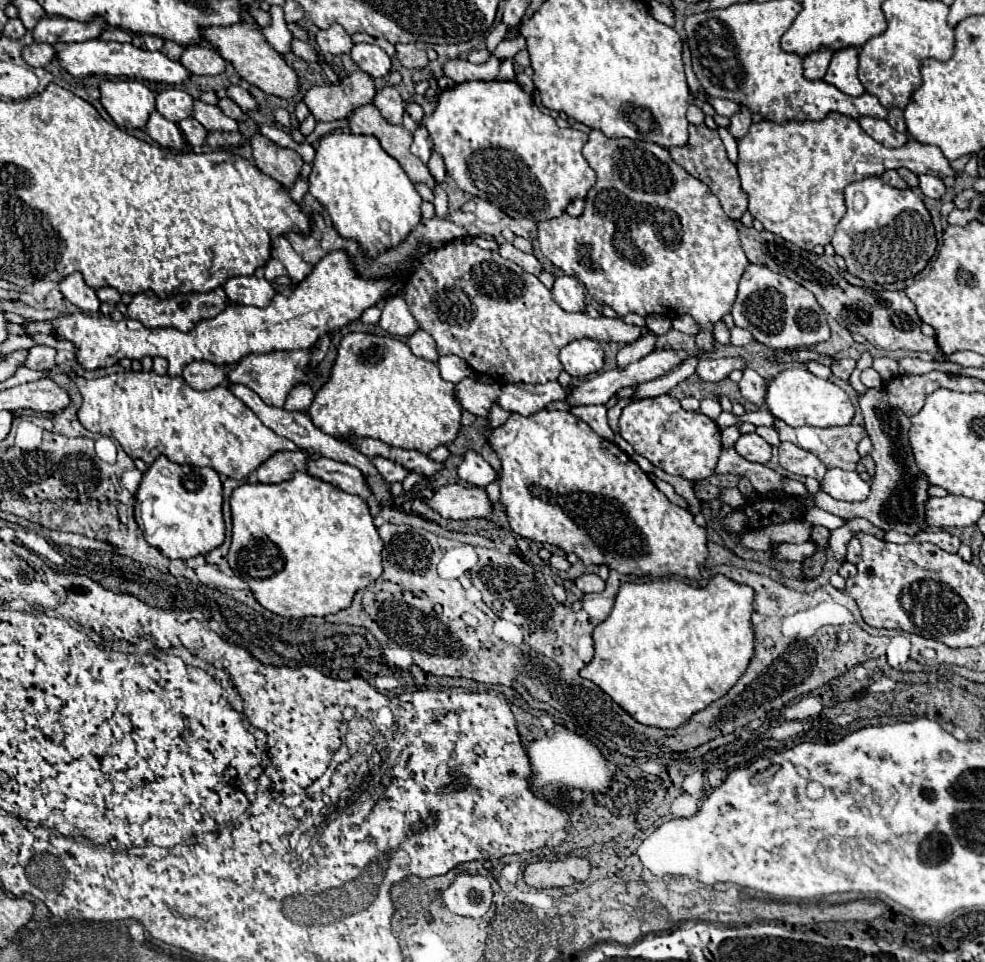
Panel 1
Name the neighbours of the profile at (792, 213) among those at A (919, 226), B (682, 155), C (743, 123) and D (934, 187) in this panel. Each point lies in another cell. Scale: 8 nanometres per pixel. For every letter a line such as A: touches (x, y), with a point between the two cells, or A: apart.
A: touches (844, 201)
B: touches (741, 186)
C: touches (746, 132)
D: touches (931, 175)

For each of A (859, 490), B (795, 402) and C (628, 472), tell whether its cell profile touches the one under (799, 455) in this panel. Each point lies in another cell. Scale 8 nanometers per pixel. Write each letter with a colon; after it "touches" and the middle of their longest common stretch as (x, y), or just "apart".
A: touches (823, 477)
B: apart
C: apart

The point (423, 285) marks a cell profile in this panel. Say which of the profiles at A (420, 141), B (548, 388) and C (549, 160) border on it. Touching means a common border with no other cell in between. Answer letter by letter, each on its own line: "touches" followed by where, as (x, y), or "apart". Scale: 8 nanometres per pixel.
A: apart
B: touches (529, 383)
C: apart

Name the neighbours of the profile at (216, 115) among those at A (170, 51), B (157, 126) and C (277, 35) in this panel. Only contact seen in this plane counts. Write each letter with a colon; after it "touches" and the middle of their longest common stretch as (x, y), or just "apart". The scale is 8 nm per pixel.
A: apart
B: apart
C: apart

